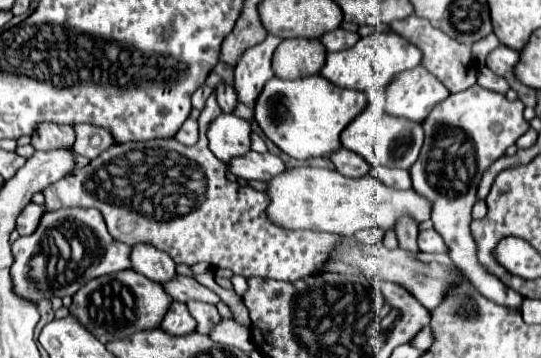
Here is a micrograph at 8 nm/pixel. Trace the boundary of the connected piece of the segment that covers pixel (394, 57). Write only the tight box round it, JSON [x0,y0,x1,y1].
[320,30,420,100]

